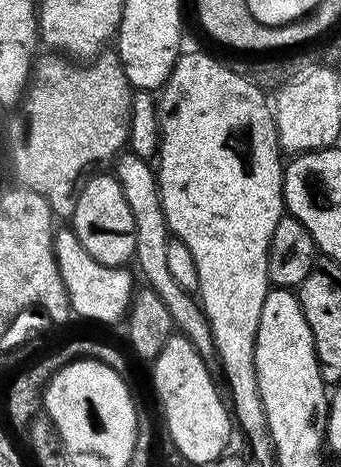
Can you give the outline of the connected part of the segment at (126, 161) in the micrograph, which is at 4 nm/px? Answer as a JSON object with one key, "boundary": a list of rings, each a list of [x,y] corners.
{"boundary":[[[123,150],[118,153],[112,164],[112,175],[120,182],[120,190],[124,190],[124,198],[128,202],[128,210],[132,210],[132,218],[136,222],[136,250],[134,251],[134,260],[138,268],[142,271],[145,283],[168,306],[168,314],[172,314],[172,322],[175,329],[181,335],[196,346],[196,350],[201,356],[210,358],[215,355],[214,339],[210,329],[210,320],[202,312],[199,301],[185,288],[179,286],[176,278],[172,278],[172,273],[168,271],[167,251],[168,242],[172,238],[170,227],[166,225],[164,210],[162,209],[162,199],[158,193],[158,177],[153,163],[140,154],[129,150]]]}

